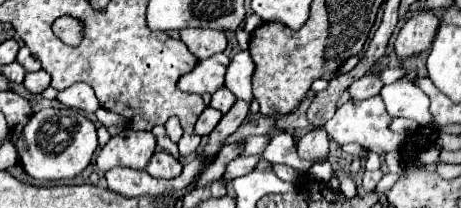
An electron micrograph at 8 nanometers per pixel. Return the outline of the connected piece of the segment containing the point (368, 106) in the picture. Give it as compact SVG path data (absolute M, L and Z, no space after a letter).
M380 95L364 99L364 101L346 101L344 105L338 107L338 111L334 113L334 117L324 125L324 129L328 131L330 139L334 139L336 143L344 145L344 143L358 143L368 151L374 151L378 155L396 151L402 147L404 137L398 133L392 133L390 127L392 117L386 113L386 105L382 101Z

